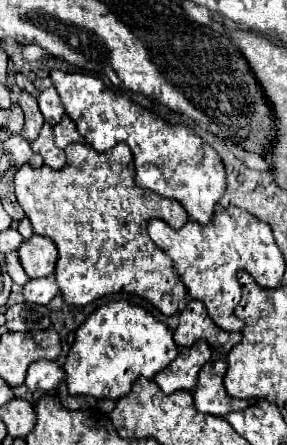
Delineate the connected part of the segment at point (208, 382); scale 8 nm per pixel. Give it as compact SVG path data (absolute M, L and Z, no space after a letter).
M222 358L208 362L208 364L200 370L198 386L196 386L196 390L194 390L194 406L196 406L198 412L202 412L202 414L212 414L212 416L226 416L226 414L232 412L232 410L244 410L244 408L250 408L252 402L256 402L256 400L252 400L252 398L248 398L248 400L238 400L238 398L228 396L228 392L224 390L224 384L222 384L224 370L226 370L226 360L222 360Z

